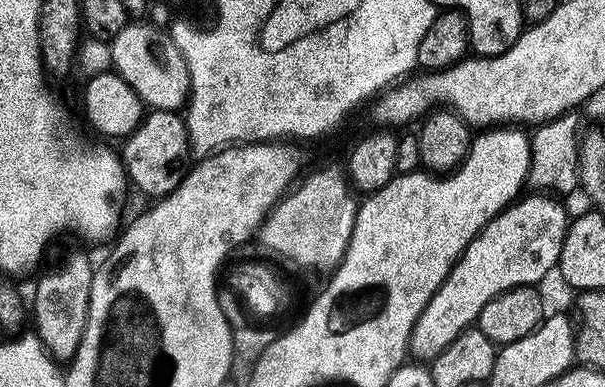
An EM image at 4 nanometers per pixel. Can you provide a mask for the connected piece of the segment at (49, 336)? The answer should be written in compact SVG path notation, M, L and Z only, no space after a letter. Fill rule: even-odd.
M73 252L58 268L45 272L37 280L37 289L33 292L33 304L31 300L31 324L33 322L35 335L43 342L45 351L58 362L68 362L79 350L79 342L83 338L83 330L87 326L87 314L91 302L91 282L95 264L89 261L85 252Z

